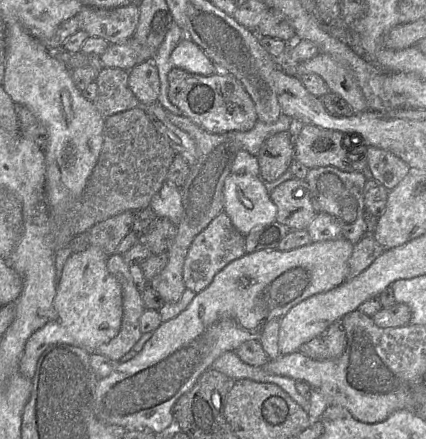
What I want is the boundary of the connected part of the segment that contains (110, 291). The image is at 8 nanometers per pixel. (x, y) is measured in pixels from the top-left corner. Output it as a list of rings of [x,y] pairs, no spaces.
[[[97,246],[72,253],[66,260],[54,299],[54,319],[27,340],[20,361],[20,372],[32,379],[38,360],[53,345],[70,344],[93,352],[119,332],[122,315],[122,292],[116,278],[107,269],[108,256]]]

